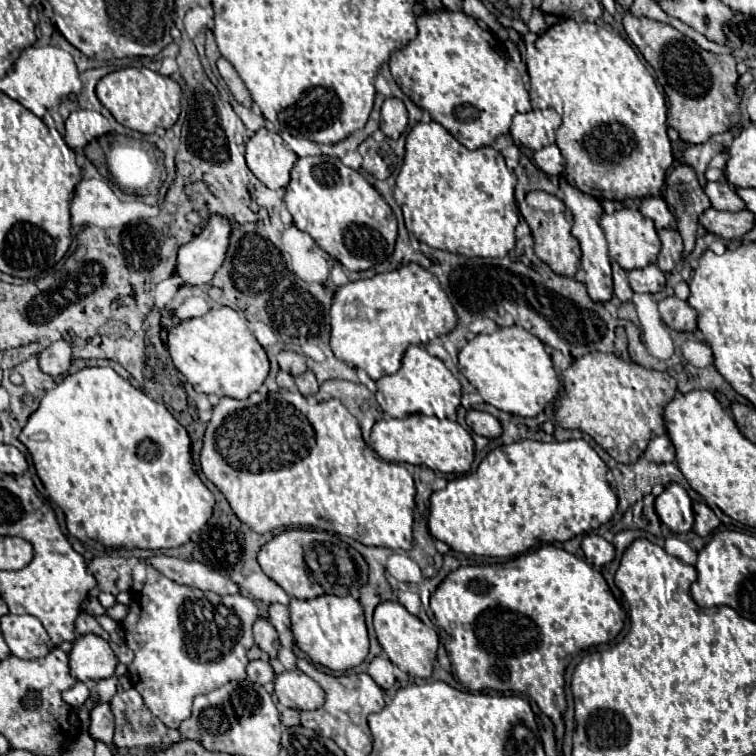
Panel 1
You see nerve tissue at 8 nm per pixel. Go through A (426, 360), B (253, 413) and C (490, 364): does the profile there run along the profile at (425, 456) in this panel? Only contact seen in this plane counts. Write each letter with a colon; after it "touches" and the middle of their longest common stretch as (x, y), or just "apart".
A: touches (418, 413)
B: touches (383, 458)
C: apart

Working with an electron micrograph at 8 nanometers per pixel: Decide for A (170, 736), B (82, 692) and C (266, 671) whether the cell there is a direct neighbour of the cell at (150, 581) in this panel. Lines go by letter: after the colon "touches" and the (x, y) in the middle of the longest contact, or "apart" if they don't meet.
A: touches (151, 710)
B: apart
C: touches (246, 668)

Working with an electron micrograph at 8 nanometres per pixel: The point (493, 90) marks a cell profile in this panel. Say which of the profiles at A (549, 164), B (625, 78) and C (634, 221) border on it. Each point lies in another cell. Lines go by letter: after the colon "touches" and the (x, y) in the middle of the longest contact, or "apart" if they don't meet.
A: apart
B: touches (529, 95)
C: apart

